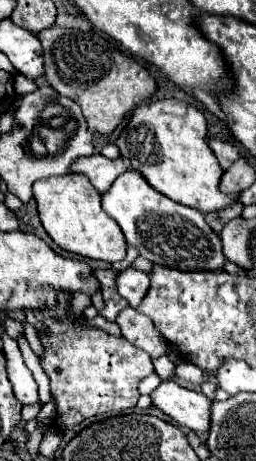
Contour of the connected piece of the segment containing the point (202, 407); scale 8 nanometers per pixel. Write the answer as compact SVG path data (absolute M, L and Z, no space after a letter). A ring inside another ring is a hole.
M174 380L160 382L160 386L150 394L152 404L166 416L176 420L194 432L208 430L208 406L212 404L202 392L182 388Z

